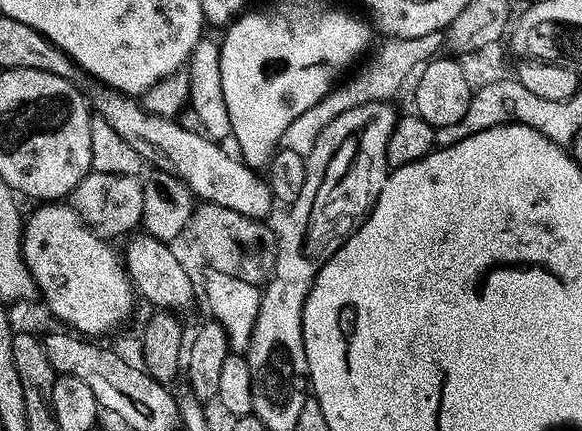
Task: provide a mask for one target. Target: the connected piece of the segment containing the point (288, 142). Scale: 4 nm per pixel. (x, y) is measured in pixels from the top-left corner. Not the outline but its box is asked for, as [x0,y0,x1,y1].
[281,31,445,157]

